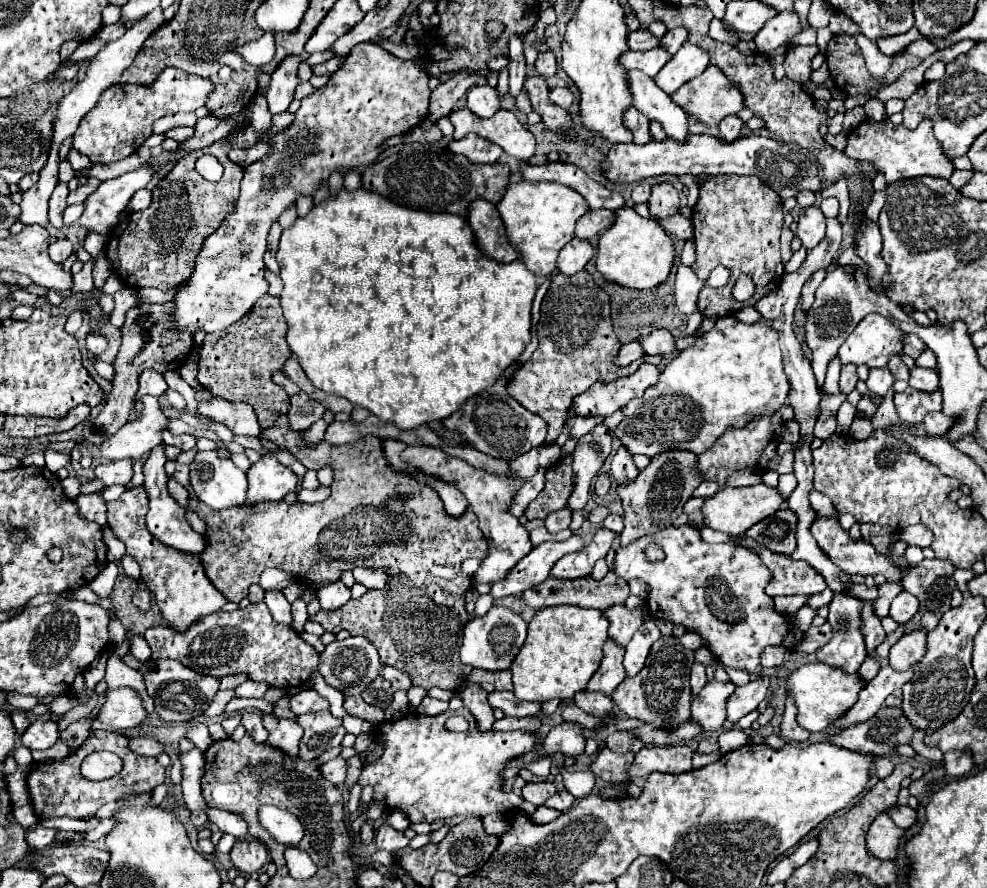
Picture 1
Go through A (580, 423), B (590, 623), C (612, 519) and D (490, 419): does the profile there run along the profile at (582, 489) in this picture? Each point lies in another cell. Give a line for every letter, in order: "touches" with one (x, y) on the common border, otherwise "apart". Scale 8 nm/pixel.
A: touches (590, 431)
B: apart
C: apart
D: apart

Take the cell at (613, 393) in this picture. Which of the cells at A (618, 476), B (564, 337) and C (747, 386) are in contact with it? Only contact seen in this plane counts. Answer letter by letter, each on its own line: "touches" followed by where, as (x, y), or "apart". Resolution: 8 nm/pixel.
A: apart
B: touches (603, 383)
C: touches (658, 380)

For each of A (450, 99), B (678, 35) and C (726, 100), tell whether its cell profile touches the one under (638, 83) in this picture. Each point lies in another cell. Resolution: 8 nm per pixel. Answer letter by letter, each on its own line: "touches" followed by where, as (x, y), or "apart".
A: apart
B: apart
C: touches (677, 104)

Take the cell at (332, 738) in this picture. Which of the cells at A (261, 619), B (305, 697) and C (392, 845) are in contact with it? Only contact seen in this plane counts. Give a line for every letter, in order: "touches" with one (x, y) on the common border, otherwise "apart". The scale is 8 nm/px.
A: touches (333, 715)
B: touches (312, 712)
C: apart

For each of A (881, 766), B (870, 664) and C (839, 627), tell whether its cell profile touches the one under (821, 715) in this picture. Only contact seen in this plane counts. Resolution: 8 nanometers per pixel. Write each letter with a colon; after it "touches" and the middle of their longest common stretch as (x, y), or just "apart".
A: apart
B: touches (859, 678)
C: touches (834, 666)

